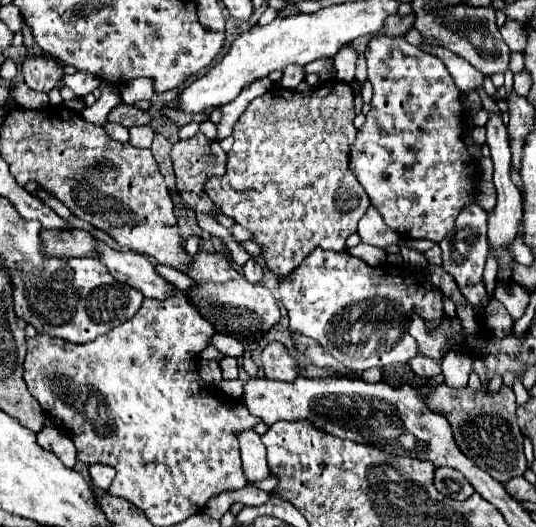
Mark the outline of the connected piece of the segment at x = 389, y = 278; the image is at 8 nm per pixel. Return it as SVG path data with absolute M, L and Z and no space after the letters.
M314 249L292 273L278 277L278 301L288 311L292 333L304 335L320 343L320 347L334 355L334 359L348 369L350 373L362 373L370 367L384 367L384 365L400 365L408 363L416 353L416 341L408 333L408 317L412 313L420 315L428 325L436 325L444 315L442 293L436 289L424 271L406 269L406 267L370 267L358 257L352 257L348 251L324 251Z

